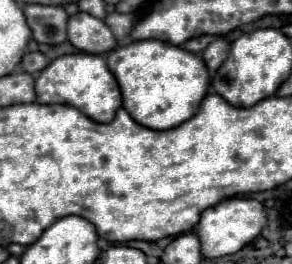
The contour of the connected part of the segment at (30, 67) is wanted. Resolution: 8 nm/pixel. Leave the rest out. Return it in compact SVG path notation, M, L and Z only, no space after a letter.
M36 51L36 53L26 53L26 55L22 57L20 69L26 71L26 73L38 73L38 71L42 71L46 65L48 65L48 59L46 59L40 51Z

